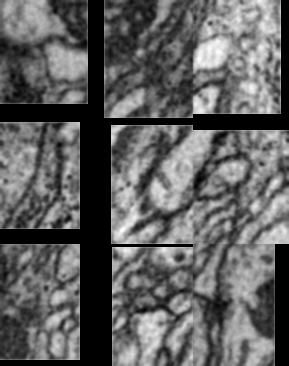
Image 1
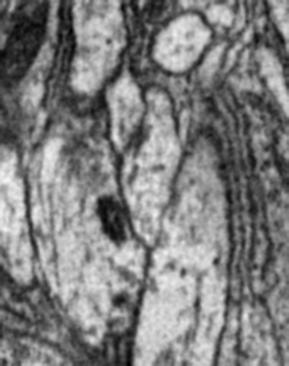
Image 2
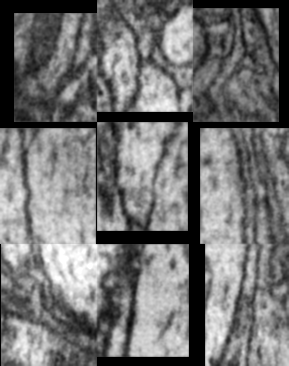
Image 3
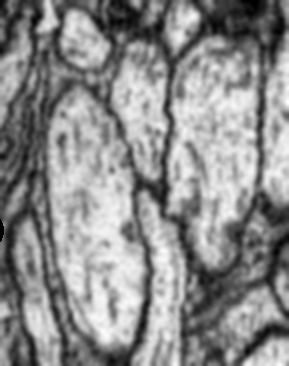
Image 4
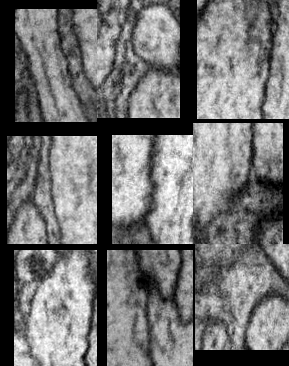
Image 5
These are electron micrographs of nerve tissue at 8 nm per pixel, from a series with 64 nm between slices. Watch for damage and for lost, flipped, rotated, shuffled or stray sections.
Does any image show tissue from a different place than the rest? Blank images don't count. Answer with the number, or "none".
1

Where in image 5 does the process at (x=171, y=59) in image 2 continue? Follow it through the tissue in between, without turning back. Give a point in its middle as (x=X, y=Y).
(x=158, y=39)

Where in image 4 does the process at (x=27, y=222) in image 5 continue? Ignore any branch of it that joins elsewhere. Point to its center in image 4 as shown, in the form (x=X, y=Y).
(x=38, y=319)

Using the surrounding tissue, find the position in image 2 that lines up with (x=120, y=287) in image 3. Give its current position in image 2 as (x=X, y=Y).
(x=124, y=296)

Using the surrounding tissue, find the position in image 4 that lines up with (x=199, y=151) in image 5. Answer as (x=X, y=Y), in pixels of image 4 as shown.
(x=205, y=151)

